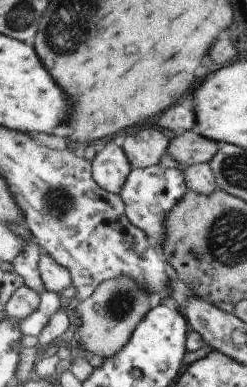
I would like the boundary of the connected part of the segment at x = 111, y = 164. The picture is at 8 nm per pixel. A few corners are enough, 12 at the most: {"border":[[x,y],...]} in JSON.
{"border":[[120,140],[93,159],[93,176],[120,196],[132,164]]}

